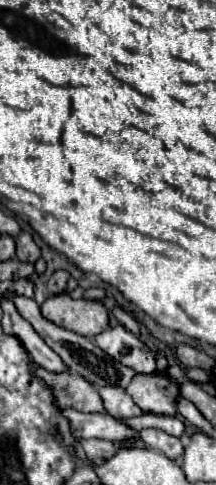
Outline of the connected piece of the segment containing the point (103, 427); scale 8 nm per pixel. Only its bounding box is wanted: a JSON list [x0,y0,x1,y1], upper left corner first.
[63,409,137,443]

